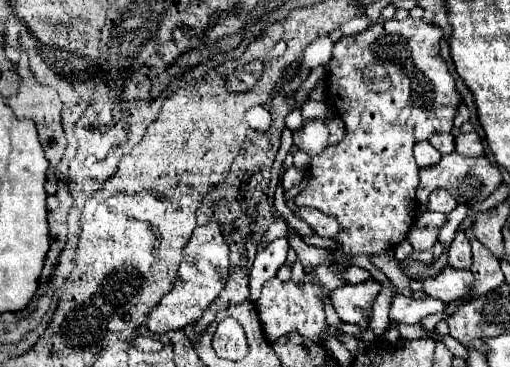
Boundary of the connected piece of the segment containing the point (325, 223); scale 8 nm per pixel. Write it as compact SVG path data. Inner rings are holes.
M295 206L293 212L301 220L305 220L323 238L333 238L333 234L337 234L337 230L339 230L335 218L329 218L325 214L319 214L319 210L305 210L305 206Z

